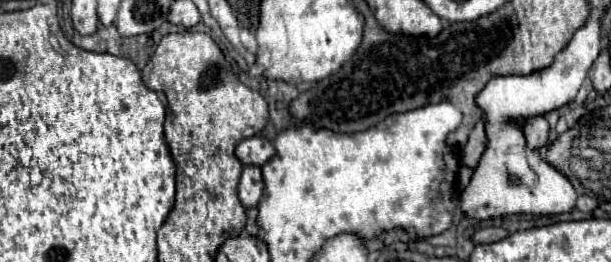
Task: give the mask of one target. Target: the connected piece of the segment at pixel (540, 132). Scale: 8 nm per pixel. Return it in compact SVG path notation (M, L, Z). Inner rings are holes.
M543 116L531 118L525 124L525 138L531 150L539 150L549 142L549 122Z

